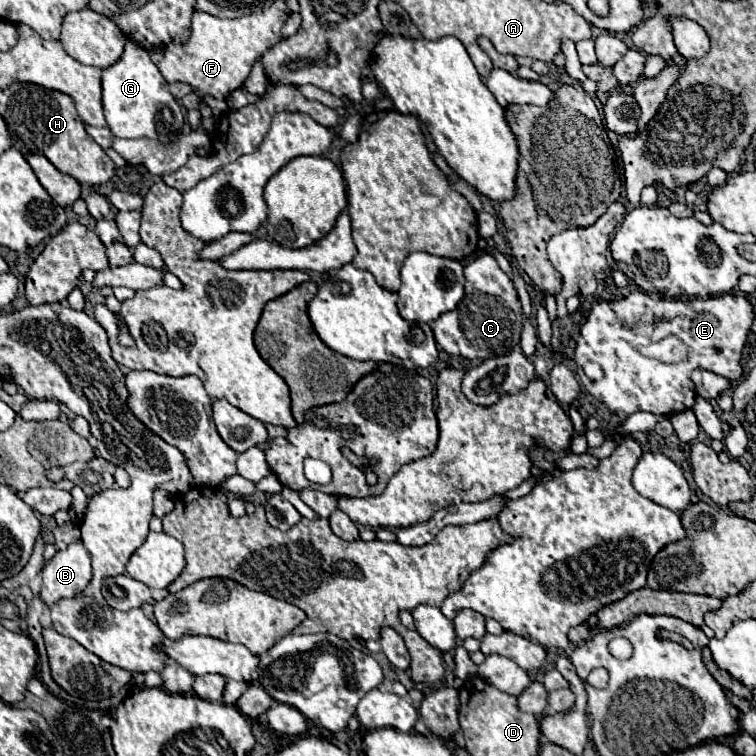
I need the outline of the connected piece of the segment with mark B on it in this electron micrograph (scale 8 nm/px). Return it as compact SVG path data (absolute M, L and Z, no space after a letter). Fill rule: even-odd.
M72 543L66 551L58 551L42 567L40 599L52 607L60 599L76 597L92 579L90 553L82 543Z

